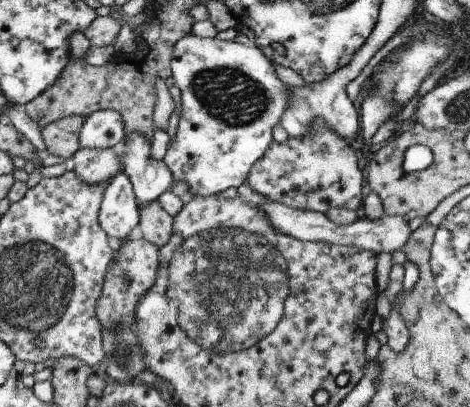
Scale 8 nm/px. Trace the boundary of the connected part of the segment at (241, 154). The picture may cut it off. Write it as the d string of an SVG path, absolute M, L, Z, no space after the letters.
M191 33L175 43L170 67L175 86L180 89L182 105L177 132L168 144L166 154L163 158L164 163L166 163L168 169L172 172L174 181L182 181L188 185L188 196L212 197L213 195L222 193L222 191L226 191L230 187L239 188L246 182L252 165L266 153L266 149L270 149L270 143L275 141L272 136L272 129L280 123L282 113L288 109L288 86L276 77L276 69L272 67L271 61L251 42L241 44L234 40L225 41L217 38L203 38Z

